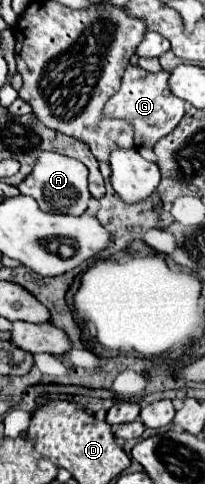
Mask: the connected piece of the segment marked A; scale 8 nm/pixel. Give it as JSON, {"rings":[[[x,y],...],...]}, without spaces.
{"rings":[[[41,151],[35,163],[35,169],[27,179],[23,179],[17,187],[21,195],[31,195],[39,203],[39,207],[47,213],[67,213],[67,215],[83,215],[87,211],[87,203],[91,199],[91,193],[87,189],[87,177],[89,171],[83,167],[79,159],[53,153],[53,151]]]}

